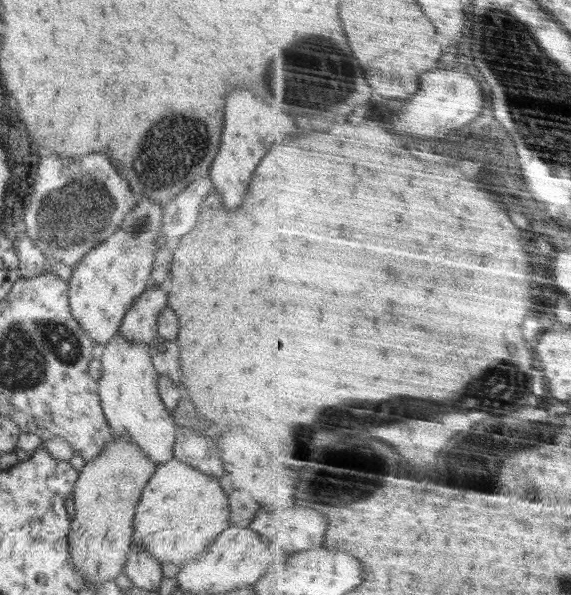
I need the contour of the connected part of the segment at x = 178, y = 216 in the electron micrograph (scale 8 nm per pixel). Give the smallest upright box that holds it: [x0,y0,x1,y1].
[163,177,213,237]

